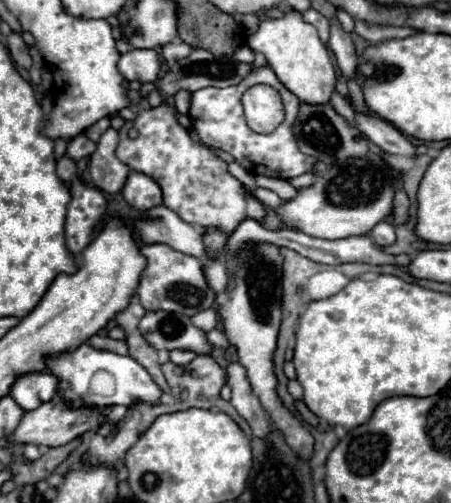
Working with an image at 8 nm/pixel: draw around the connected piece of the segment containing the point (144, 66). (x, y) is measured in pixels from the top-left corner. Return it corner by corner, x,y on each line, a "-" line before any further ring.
133,49
119,59
119,71
127,81
139,81
139,83
153,83
161,71
161,63
155,51
145,49

